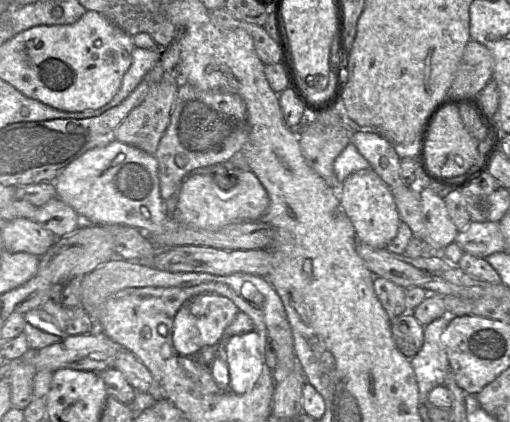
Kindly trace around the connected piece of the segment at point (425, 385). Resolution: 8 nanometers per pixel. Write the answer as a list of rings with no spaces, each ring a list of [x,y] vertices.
[[[444,314],[441,317],[435,319],[430,324],[424,326],[423,345],[421,349],[419,350],[419,352],[410,359],[410,363],[414,369],[414,373],[415,373],[416,380],[418,383],[418,389],[419,389],[419,394],[420,394],[420,404],[425,403],[427,401],[427,396],[434,387],[438,385],[443,385],[446,375],[449,372],[449,361],[448,361],[447,352],[445,350],[445,346],[442,343],[442,333],[444,332],[444,330],[450,323],[452,317],[457,317],[457,316],[450,316],[448,314]]]

